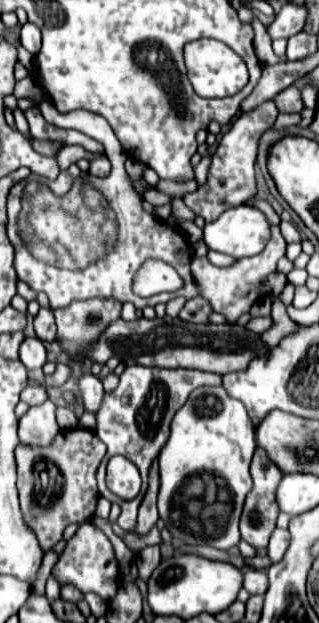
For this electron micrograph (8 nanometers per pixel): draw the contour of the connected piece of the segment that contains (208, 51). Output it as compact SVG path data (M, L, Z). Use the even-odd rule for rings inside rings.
M200 38L200 40L188 42L184 48L184 60L188 68L188 78L196 94L204 98L226 98L226 96L236 94L248 84L248 70L246 70L244 60L220 40Z

